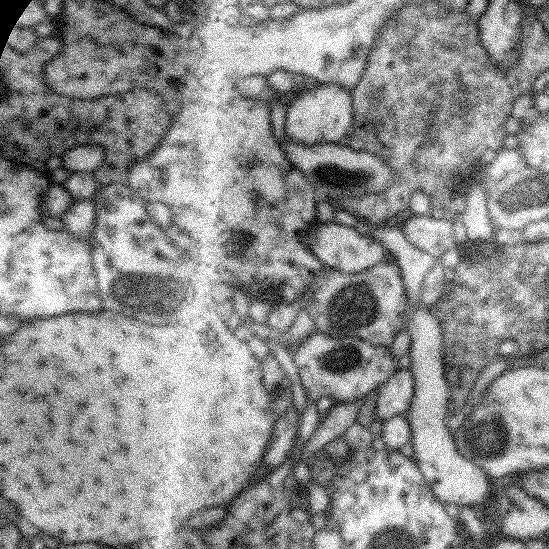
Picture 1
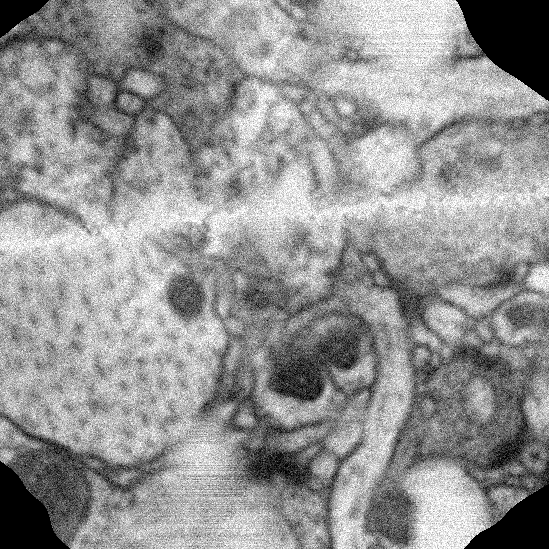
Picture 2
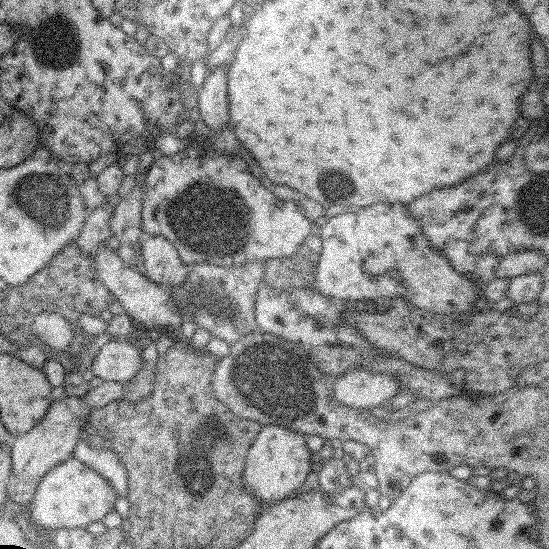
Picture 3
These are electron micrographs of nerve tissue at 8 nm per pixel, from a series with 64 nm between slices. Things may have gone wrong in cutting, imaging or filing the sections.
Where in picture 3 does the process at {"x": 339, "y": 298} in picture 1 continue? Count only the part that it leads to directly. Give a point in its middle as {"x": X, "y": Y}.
{"x": 162, "y": 267}

